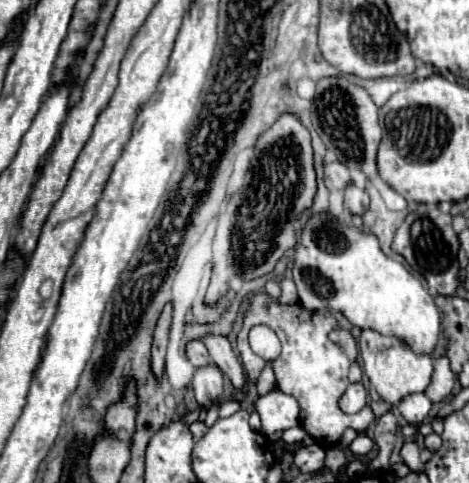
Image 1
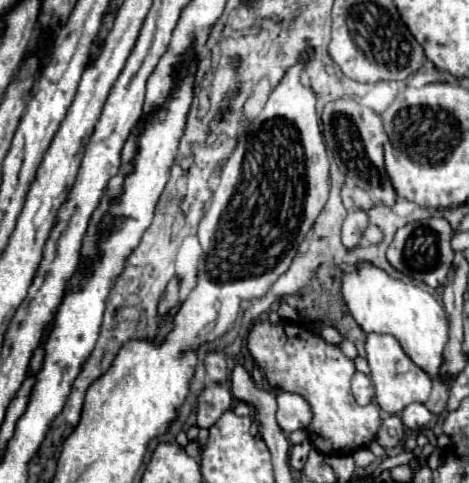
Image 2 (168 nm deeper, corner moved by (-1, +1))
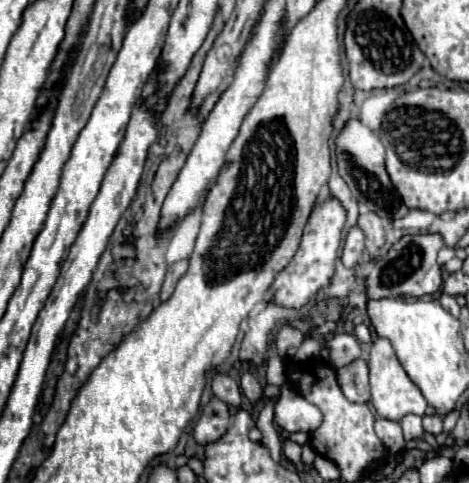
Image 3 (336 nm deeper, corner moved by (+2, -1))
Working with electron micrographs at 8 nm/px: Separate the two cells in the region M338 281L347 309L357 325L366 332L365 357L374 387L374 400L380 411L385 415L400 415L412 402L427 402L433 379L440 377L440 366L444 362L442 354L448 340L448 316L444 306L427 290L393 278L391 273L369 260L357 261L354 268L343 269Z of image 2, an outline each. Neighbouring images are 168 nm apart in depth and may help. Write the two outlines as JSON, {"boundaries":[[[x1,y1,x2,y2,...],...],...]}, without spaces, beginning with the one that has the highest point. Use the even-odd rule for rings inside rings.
{"boundaries":[[[369,260,357,261,354,268,343,269,338,281,347,309,366,335,374,332,394,336,407,356,431,379,440,377,442,354,448,340,448,316,435,296,417,284,393,278,391,273]],[[371,332,366,335,364,351,374,387,374,400,383,414,400,415,412,402,427,402,432,392,433,379,407,356,397,338]]]}

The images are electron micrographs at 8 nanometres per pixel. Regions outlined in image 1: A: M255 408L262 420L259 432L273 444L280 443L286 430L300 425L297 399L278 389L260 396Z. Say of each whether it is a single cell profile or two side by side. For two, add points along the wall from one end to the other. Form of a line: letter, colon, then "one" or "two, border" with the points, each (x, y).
A: one

